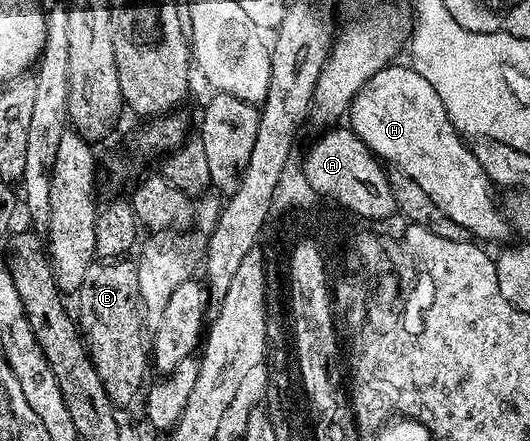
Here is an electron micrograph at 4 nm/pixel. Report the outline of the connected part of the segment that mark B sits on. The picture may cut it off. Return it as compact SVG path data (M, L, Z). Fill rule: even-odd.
M130 259L95 260L94 264L88 268L88 275L85 276L84 283L76 292L78 328L86 342L87 349L90 350L90 358L96 367L96 375L100 375L100 383L104 383L104 391L115 407L132 404L134 396L138 392L139 396L147 384L148 333L143 326L143 312L139 308L137 267L133 260L128 260Z

